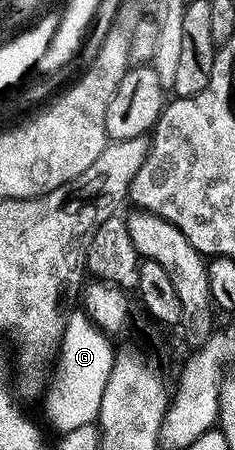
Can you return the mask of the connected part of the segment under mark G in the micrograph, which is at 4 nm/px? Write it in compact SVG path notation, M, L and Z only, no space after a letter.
M82 309L68 313L65 318L63 337L58 344L56 362L58 365L54 375L49 378L43 399L44 415L47 421L55 427L59 434L72 432L82 425L93 424L100 416L103 390L106 389L106 381L110 377L110 369L113 367L115 350L108 341L109 336L103 332L95 322Z

